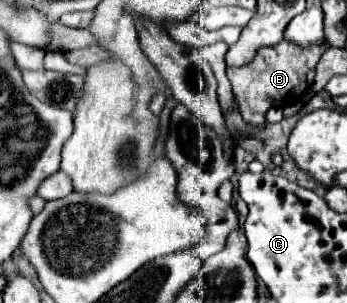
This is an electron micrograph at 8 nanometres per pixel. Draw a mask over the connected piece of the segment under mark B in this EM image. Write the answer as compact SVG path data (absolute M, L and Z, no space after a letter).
M280 42L272 48L258 50L252 64L242 68L226 68L226 76L232 84L232 92L244 116L244 122L250 126L258 126L264 122L264 114L272 106L288 106L296 104L302 94L306 94L314 82L314 68L328 44L300 48L290 42Z

